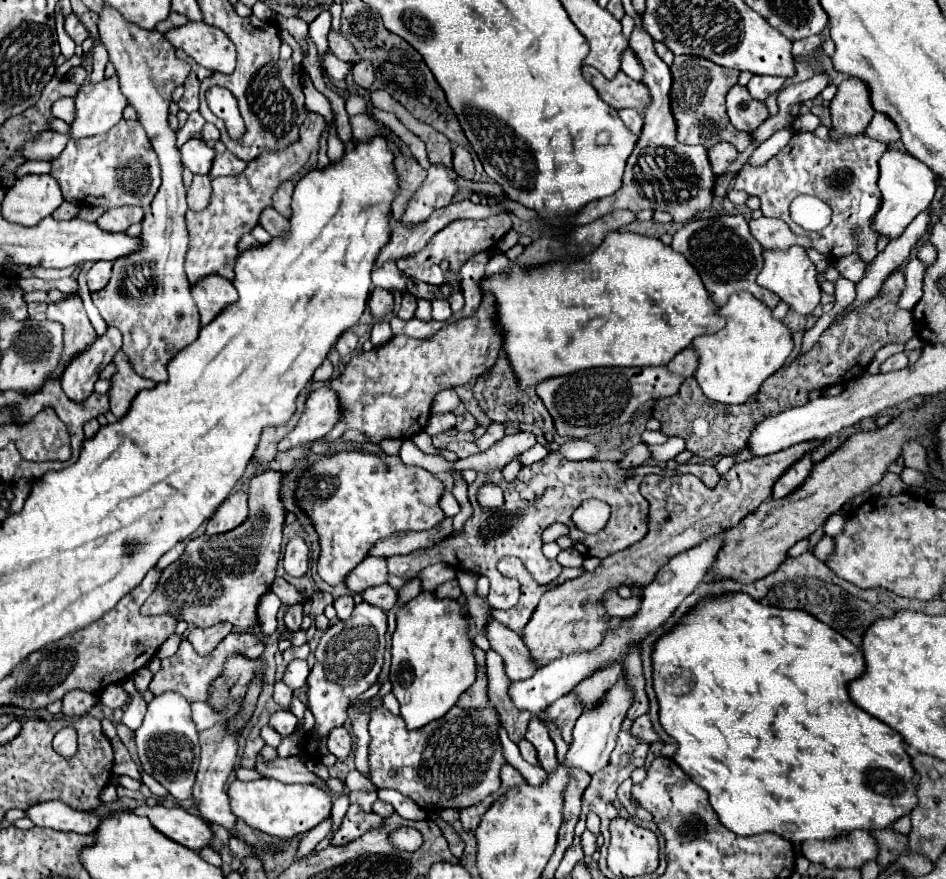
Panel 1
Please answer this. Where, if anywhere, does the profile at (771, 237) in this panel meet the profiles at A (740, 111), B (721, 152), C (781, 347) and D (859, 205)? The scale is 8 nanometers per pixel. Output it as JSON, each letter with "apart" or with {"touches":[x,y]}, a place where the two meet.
{"A":"apart","B":"apart","C":"apart","D":{"touches":[791,229]}}

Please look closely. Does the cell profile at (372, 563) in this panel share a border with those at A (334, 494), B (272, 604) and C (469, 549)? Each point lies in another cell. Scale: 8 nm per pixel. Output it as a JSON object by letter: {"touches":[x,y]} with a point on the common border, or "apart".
{"A":{"touches":[353,568]},"B":"apart","C":{"touches":[387,566]}}

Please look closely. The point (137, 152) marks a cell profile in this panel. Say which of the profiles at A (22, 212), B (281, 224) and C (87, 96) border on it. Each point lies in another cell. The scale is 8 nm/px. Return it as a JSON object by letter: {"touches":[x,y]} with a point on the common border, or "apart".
{"A":{"touches":[58,184]},"B":"apart","C":{"touches":[97,134]}}

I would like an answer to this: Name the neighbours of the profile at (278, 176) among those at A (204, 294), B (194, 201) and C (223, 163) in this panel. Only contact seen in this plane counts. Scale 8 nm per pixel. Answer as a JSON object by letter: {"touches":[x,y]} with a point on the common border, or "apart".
{"A":{"touches":[212,274]},"B":{"touches":[208,201]},"C":{"touches":[231,174]}}

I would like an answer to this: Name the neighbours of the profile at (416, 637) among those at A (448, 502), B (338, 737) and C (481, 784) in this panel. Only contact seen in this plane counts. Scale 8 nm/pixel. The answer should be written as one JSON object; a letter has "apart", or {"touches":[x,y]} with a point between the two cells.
{"A":"apart","B":"apart","C":{"touches":[426,723]}}

